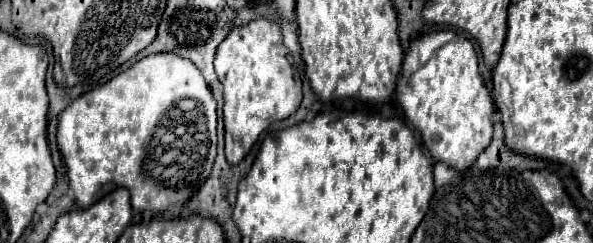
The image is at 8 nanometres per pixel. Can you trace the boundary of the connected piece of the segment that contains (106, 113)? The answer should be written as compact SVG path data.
M157 53L157 55L149 55L139 59L137 63L133 63L131 67L127 67L125 71L121 71L117 77L113 77L111 81L107 81L105 85L87 91L83 95L79 95L67 109L63 109L59 113L59 123L57 123L57 147L65 159L67 165L67 179L69 185L73 189L75 195L75 203L79 207L89 207L95 201L99 201L107 191L117 189L117 187L125 187L131 193L131 207L133 211L165 211L175 203L185 203L187 199L193 197L193 193L197 193L197 189L205 183L205 179L211 173L211 167L215 163L217 157L217 103L211 95L209 85L205 83L201 71L189 61L179 57L177 53Z

